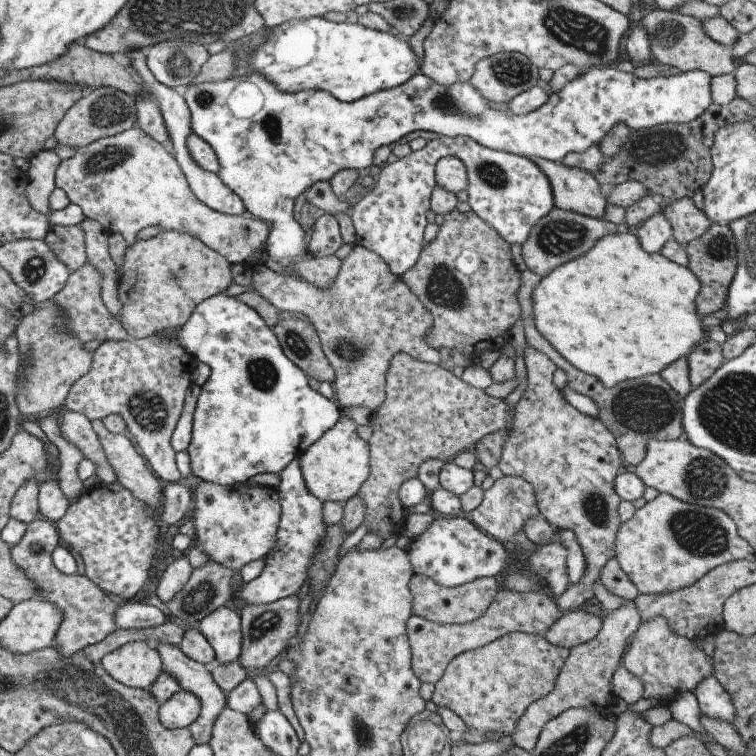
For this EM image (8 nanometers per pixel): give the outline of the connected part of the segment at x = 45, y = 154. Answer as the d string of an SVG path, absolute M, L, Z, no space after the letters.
M39 150L29 159L29 168L25 172L28 180L25 186L25 198L33 210L47 215L47 198L55 187L54 173L59 165L59 158L51 150Z

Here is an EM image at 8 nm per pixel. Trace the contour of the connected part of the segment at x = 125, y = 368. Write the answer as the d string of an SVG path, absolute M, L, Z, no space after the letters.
M179 326L165 328L146 338L135 338L133 341L105 340L93 350L89 370L71 382L69 392L63 400L66 410L83 414L91 421L101 421L109 414L117 414L123 420L125 428L129 430L127 436L132 440L151 473L164 485L173 487L183 484L177 468L177 454L169 446L171 432L175 429L180 418L185 394L191 384L190 375L196 359L189 355L179 344L177 338Z

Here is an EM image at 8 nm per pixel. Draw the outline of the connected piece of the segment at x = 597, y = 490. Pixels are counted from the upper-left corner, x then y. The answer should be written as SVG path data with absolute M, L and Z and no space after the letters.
M523 344L523 360L526 361L527 386L517 401L514 408L513 422L506 430L507 438L501 448L501 456L497 460L496 467L503 475L515 476L524 479L533 486L533 492L537 494L537 510L541 519L551 528L568 529L573 532L577 544L585 558L585 572L577 584L570 584L568 588L557 598L555 606L559 612L565 613L579 608L583 602L593 597L593 582L601 573L601 568L609 558L614 558L613 542L617 528L622 522L617 518L617 506L620 499L613 491L613 482L621 466L621 458L613 436L604 424L598 419L580 414L571 404L565 401L561 391L553 384L553 372L556 367L553 362L541 354L539 350L529 348Z

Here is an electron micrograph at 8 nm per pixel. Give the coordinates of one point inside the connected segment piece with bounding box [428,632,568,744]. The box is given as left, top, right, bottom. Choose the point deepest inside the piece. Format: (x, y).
(489, 688)

